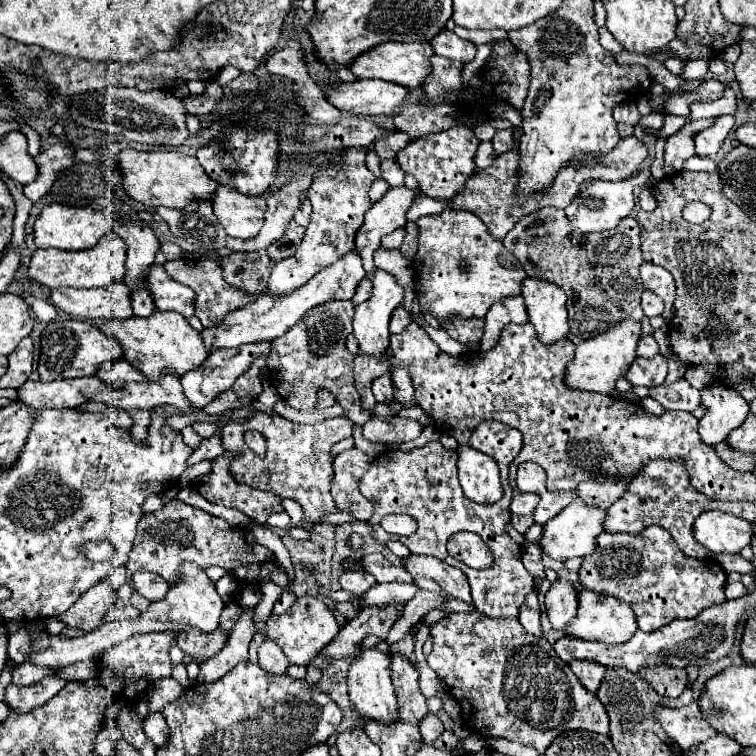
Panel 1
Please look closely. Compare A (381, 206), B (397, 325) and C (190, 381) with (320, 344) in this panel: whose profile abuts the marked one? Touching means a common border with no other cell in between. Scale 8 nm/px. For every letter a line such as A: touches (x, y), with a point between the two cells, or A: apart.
A: apart
B: apart
C: touches (270, 351)

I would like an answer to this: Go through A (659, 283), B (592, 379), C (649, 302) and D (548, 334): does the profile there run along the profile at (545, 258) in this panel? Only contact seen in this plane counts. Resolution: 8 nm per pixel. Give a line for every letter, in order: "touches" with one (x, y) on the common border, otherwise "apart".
A: touches (640, 276)
B: touches (613, 326)
C: touches (641, 304)
D: touches (562, 290)

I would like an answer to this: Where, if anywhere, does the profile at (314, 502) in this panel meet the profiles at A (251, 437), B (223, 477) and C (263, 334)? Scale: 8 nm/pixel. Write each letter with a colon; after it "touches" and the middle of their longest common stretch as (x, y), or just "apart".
A: touches (248, 445)
B: touches (247, 484)
C: apart

